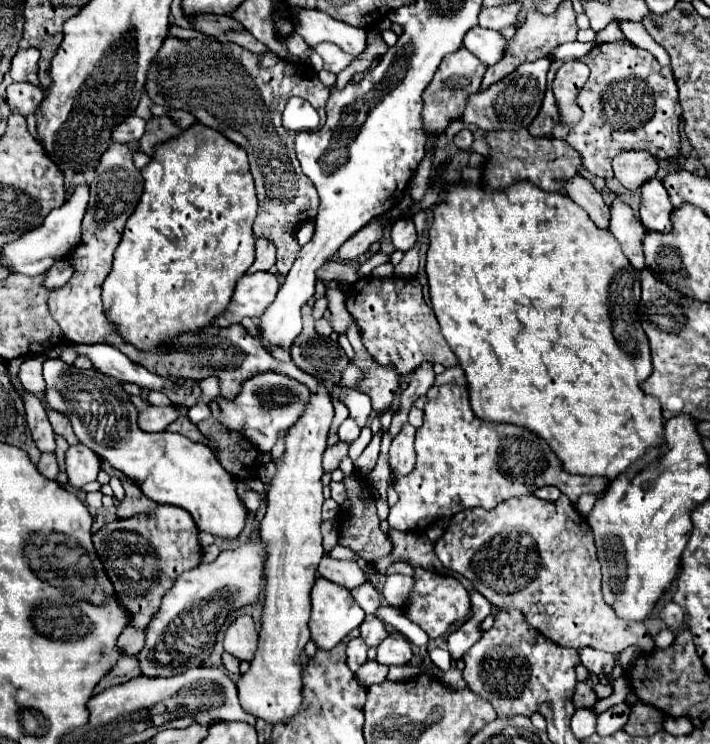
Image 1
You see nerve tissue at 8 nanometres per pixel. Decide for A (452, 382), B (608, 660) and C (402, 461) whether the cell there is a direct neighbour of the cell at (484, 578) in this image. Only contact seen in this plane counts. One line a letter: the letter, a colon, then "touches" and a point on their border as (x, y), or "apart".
A: touches (494, 507)
B: touches (599, 649)
C: apart

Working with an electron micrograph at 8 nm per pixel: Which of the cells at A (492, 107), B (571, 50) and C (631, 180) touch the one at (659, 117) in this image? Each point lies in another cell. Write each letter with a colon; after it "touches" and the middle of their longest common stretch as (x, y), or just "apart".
A: touches (537, 114)
B: touches (588, 53)
C: touches (631, 150)

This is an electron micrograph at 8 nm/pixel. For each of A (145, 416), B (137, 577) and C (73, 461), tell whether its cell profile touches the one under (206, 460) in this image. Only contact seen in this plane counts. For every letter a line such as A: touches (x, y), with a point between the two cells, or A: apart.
A: touches (145, 430)
B: touches (184, 510)
C: touches (91, 449)

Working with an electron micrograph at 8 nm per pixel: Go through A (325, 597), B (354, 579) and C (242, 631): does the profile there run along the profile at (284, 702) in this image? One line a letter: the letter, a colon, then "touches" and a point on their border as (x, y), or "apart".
A: touches (311, 607)
B: touches (318, 565)
C: touches (257, 645)

